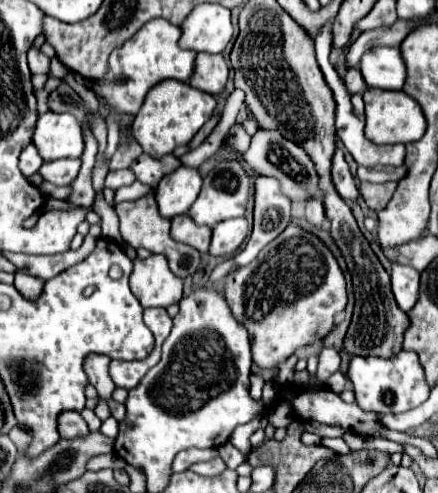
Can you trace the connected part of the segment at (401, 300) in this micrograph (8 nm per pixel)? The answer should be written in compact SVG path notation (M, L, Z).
M395 262L391 268L393 294L403 312L411 310L419 298L419 278L421 278L421 272L417 272L413 266Z

